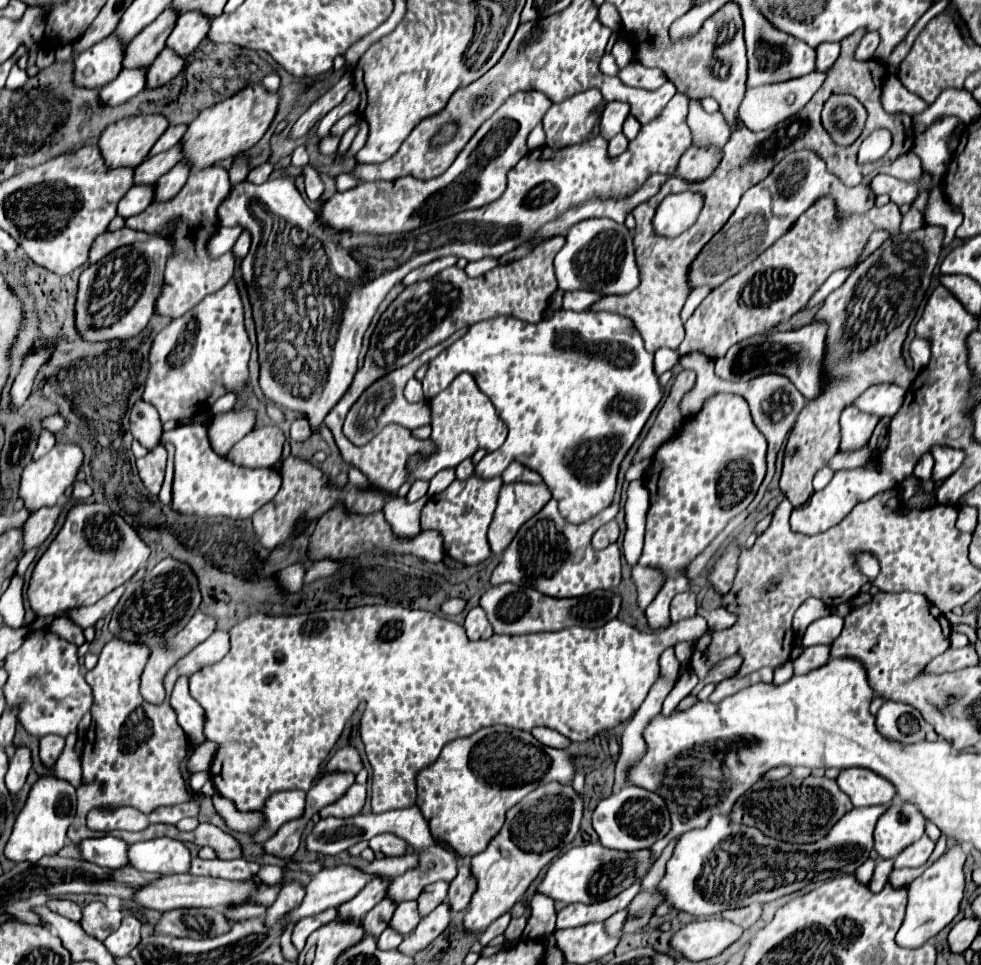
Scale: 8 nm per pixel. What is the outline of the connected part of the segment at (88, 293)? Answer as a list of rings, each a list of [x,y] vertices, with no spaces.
[[[154,237],[114,249],[80,275],[76,327],[86,341],[112,341],[138,335],[154,315],[154,303],[164,281],[164,265],[172,255],[170,241]]]

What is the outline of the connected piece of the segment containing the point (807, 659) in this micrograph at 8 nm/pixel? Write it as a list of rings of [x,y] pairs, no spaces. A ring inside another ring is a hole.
[[[814,645],[808,647],[796,661],[794,661],[794,675],[804,675],[812,669],[820,669],[830,659],[830,645]]]

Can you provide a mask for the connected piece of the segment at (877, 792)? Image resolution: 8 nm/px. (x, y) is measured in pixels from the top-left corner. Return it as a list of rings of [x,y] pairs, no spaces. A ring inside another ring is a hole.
[[[844,769],[838,777],[838,787],[850,797],[854,807],[888,805],[896,797],[896,789],[884,777],[868,769]]]

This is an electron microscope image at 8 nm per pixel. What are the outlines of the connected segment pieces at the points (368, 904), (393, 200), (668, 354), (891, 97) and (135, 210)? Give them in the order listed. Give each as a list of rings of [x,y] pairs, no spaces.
[[[376,877],[376,881],[370,881],[370,885],[364,887],[354,899],[350,899],[348,903],[344,903],[340,907],[340,913],[338,915],[344,917],[344,919],[348,919],[348,917],[362,919],[374,905],[378,905],[386,897],[388,885],[390,885],[390,879],[388,881],[380,881]]]
[[[520,91],[506,99],[502,107],[486,119],[472,135],[456,161],[436,179],[418,181],[402,177],[396,181],[362,183],[356,189],[336,193],[320,207],[320,219],[338,231],[366,231],[366,233],[406,233],[452,213],[484,207],[496,201],[506,189],[506,173],[520,157],[528,153],[526,137],[542,121],[552,101],[540,91]]]
[[[660,349],[660,351],[656,351],[656,355],[654,355],[654,371],[658,373],[658,375],[662,375],[664,373],[664,369],[662,369],[662,365],[664,363],[678,363],[678,359],[680,359],[680,355],[678,355],[678,351],[672,351],[672,349]]]
[[[890,73],[882,85],[882,95],[880,95],[880,101],[882,101],[882,109],[886,113],[906,113],[910,117],[922,113],[928,105],[924,101],[920,101],[918,95],[910,93],[898,79],[894,73]]]
[[[132,185],[132,189],[124,195],[124,199],[118,205],[118,215],[124,219],[138,215],[154,201],[154,185]]]

